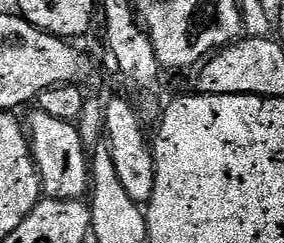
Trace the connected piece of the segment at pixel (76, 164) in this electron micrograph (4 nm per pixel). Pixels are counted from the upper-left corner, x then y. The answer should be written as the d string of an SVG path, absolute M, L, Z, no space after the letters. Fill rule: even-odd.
M39 110L32 112L29 123L27 119L27 134L29 137L29 150L33 152L33 160L37 162L37 172L41 175L41 190L51 199L81 199L90 190L89 178L90 156L87 148L81 140L81 133L77 123L59 121L56 117L50 117L48 113Z

